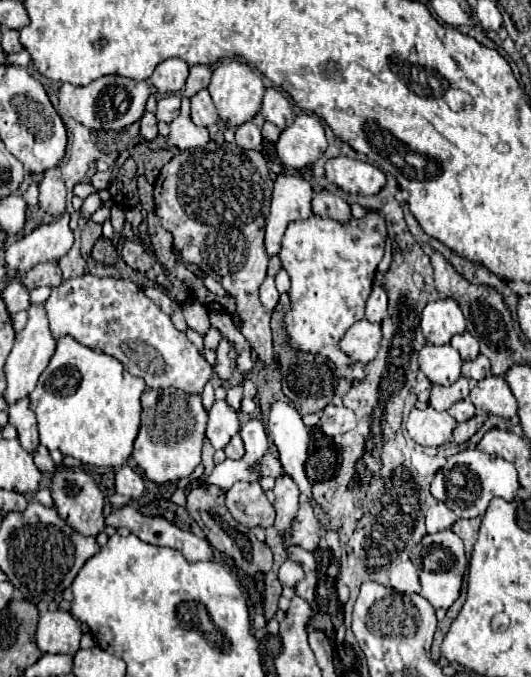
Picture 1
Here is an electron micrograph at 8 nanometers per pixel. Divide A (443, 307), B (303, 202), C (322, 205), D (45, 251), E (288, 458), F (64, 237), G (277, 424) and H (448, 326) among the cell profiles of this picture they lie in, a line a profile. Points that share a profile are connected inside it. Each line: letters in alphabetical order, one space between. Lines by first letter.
A H
B
C
D F
E G

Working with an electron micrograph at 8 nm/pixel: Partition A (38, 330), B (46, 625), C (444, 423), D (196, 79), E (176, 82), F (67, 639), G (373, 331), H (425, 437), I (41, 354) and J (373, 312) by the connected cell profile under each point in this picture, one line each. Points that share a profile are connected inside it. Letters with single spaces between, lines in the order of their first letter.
A I
B F
C H
D
E
G
J

